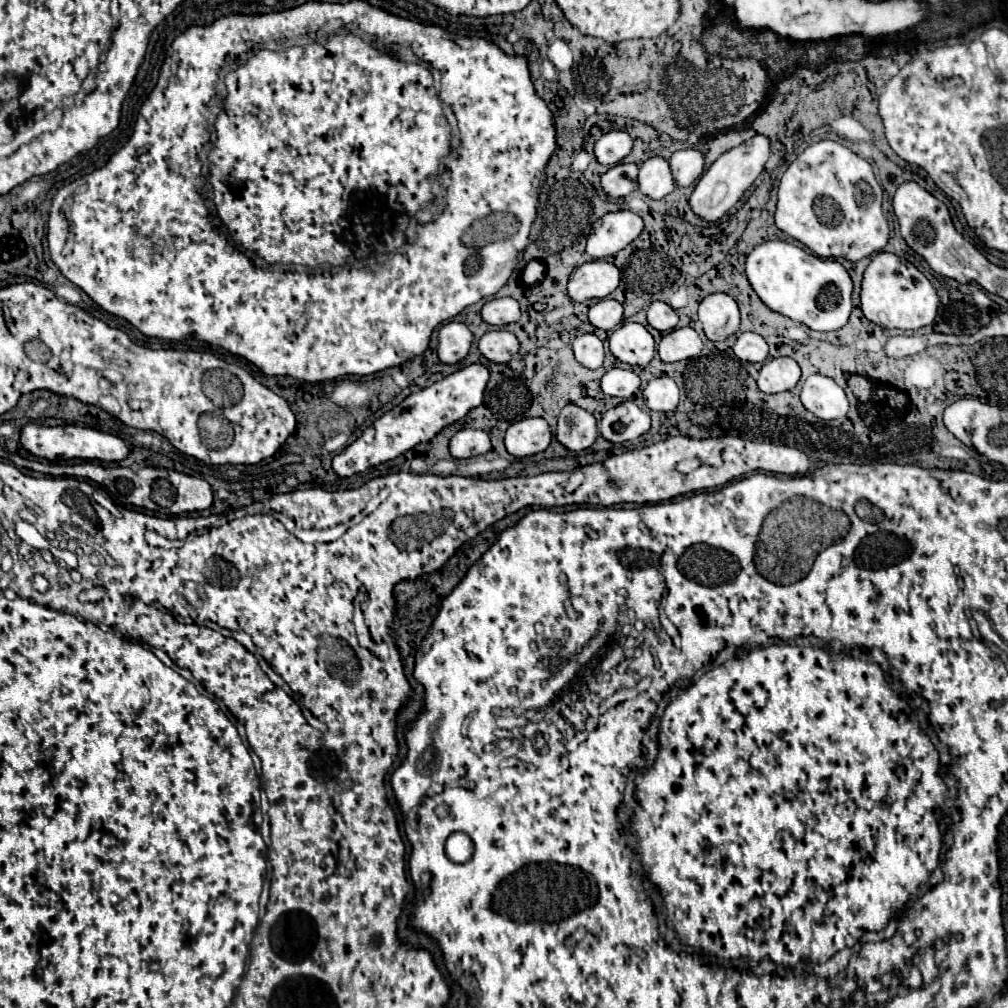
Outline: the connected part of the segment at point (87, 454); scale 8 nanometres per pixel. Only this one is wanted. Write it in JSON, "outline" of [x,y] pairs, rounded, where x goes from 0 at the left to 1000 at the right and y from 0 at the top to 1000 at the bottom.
{"outline":[[[25,421],[21,425],[21,440],[25,446],[29,446],[37,454],[47,454],[51,458],[59,456],[100,456],[100,458],[120,458],[128,452],[128,444],[124,438],[112,431],[98,429],[92,425],[80,425],[80,423],[39,423],[39,421]]]}

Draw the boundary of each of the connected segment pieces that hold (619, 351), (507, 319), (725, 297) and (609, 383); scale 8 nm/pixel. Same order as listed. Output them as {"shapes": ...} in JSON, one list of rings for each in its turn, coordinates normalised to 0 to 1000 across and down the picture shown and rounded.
{"shapes":[[[[620,319],[604,333],[604,347],[620,361],[642,363],[648,357],[650,339],[640,323],[632,319]]],[[[489,296],[479,302],[477,315],[489,323],[503,323],[517,315],[517,308],[509,296]]],[[[703,292],[693,302],[697,329],[707,339],[717,339],[733,327],[733,306],[723,292]]],[[[606,365],[604,369],[600,369],[600,373],[596,375],[596,387],[602,393],[610,393],[610,395],[626,395],[634,385],[634,373],[628,367],[618,367],[618,365]]]]}

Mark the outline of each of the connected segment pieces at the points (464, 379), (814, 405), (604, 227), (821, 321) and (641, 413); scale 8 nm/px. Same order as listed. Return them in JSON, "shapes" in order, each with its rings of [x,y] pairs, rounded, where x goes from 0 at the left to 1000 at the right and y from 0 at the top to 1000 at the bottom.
{"shapes":[[[[467,361],[404,393],[396,403],[382,409],[366,425],[362,425],[362,429],[348,442],[344,442],[338,450],[334,450],[330,454],[330,466],[336,472],[350,472],[368,462],[394,454],[396,450],[408,446],[416,438],[426,438],[432,431],[436,431],[438,425],[457,417],[465,407],[479,401],[479,387],[483,377],[485,377],[485,367],[479,361]]],[[[807,371],[799,377],[795,385],[795,399],[805,411],[814,417],[838,415],[842,405],[842,397],[836,385],[830,383],[828,377],[814,371]]],[[[612,208],[596,214],[588,220],[586,230],[582,234],[580,250],[586,256],[602,256],[610,254],[622,242],[626,242],[638,228],[638,218],[624,208]]],[[[763,238],[749,244],[741,254],[739,272],[755,300],[767,310],[773,310],[811,329],[832,327],[840,321],[846,306],[846,280],[842,270],[830,258],[811,256],[783,240]]],[[[626,397],[616,399],[610,405],[604,405],[594,419],[596,433],[604,438],[630,437],[636,431],[644,429],[644,423],[646,423],[644,411]]]]}

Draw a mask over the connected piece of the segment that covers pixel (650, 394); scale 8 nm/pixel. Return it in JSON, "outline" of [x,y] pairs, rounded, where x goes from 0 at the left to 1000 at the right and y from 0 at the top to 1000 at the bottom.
{"outline":[[[664,373],[648,375],[644,377],[642,385],[638,387],[640,403],[644,407],[654,407],[654,409],[666,409],[670,407],[674,399],[674,385]]]}

